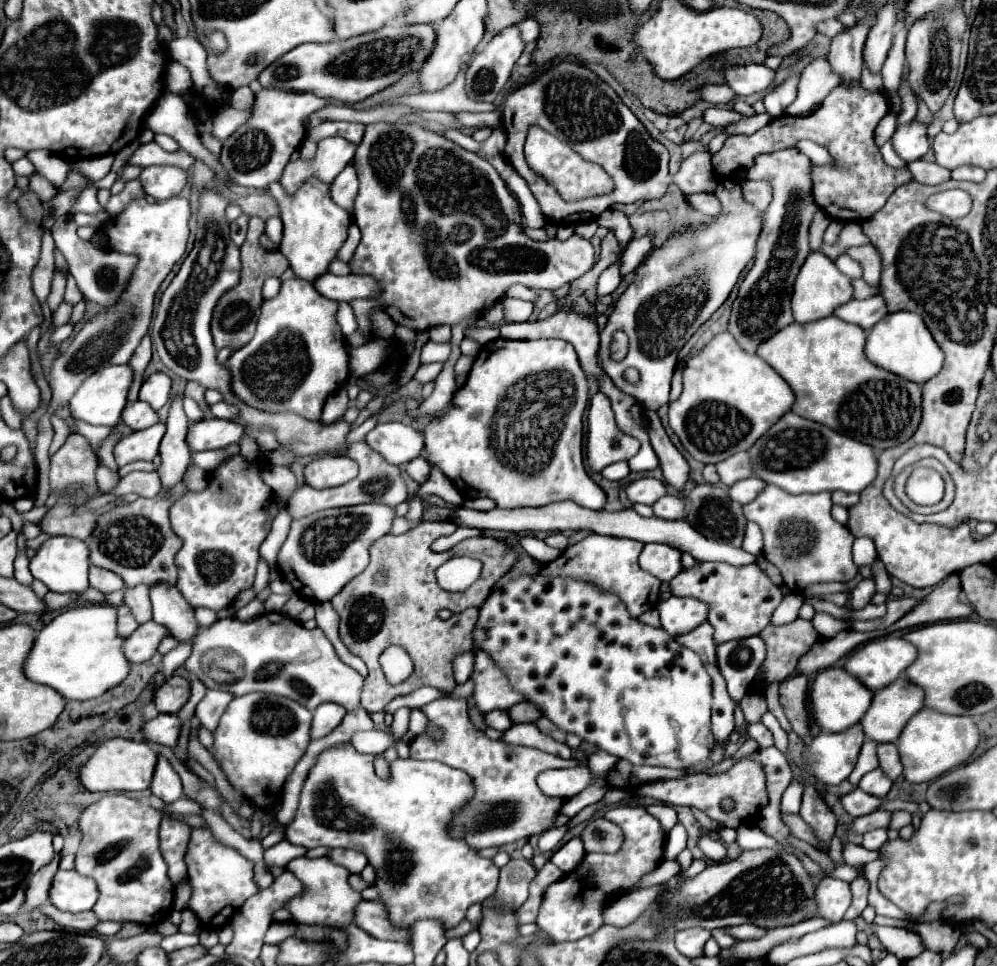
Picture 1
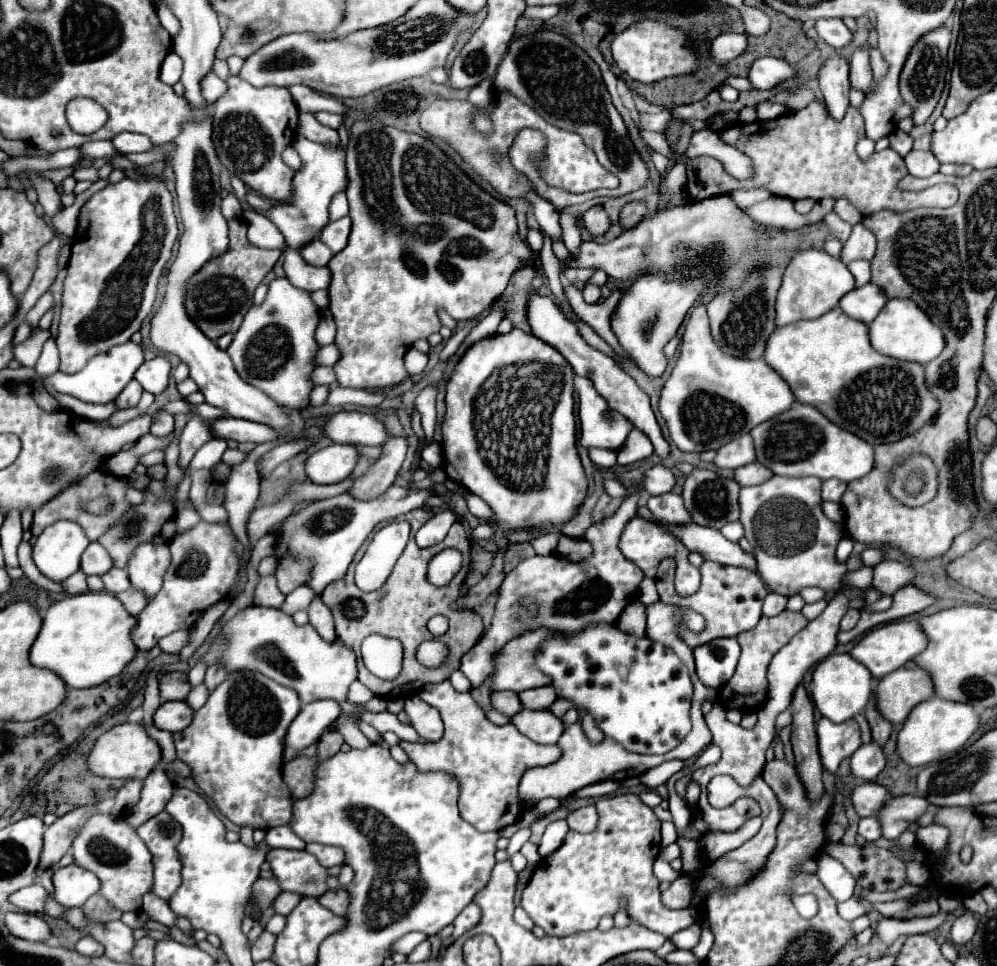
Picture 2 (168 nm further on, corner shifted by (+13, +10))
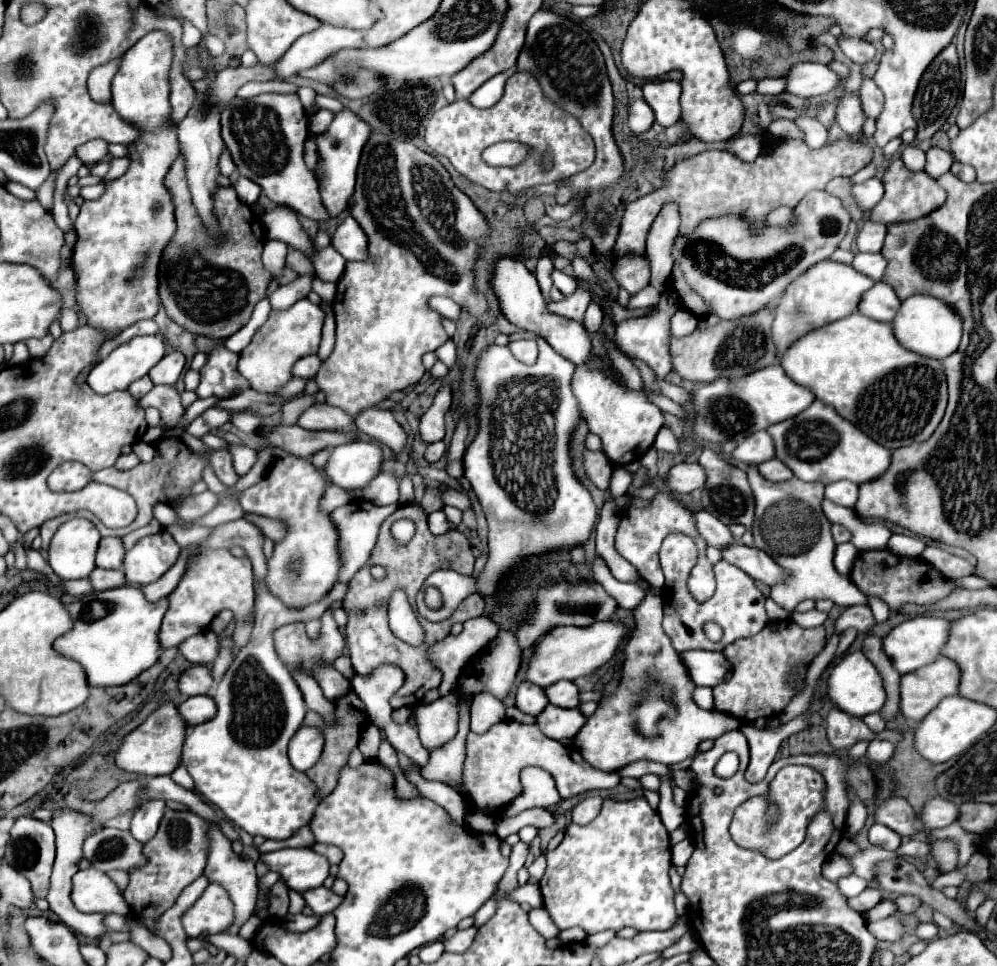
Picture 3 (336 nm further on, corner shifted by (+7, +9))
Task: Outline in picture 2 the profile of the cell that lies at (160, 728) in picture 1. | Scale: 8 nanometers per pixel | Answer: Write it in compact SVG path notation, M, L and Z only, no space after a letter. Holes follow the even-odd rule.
M165 701L153 715L155 727L165 731L181 731L183 727L191 725L193 709L185 701Z

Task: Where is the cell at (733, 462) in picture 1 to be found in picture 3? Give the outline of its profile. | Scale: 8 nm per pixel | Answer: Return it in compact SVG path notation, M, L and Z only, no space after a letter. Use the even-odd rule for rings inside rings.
M759 430L757 434L751 434L743 442L737 444L737 448L731 452L731 458L745 464L761 464L765 460L773 458L773 440L765 430Z

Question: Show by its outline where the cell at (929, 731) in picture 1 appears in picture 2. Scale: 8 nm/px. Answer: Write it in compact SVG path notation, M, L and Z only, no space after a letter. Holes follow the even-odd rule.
M933 697L915 707L907 717L907 721L903 723L903 729L899 731L897 739L897 753L907 765L921 767L923 763L927 765L939 761L943 755L961 749L967 743L967 739L977 731L977 727L979 727L979 715L973 711L971 705Z

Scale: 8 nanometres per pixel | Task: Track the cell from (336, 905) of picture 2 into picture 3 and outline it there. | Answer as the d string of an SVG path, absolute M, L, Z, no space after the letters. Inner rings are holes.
M321 886L317 890L309 890L303 894L307 906L317 914L317 916L323 916L323 914L329 914L333 912L341 902L343 902L343 896L335 894L333 890Z

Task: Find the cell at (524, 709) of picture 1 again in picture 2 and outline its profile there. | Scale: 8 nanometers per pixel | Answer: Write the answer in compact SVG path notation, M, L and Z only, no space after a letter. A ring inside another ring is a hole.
M537 687L537 689L529 689L529 691L523 691L519 693L521 697L521 703L525 709L549 709L555 699L557 699L557 693L555 693L555 687Z

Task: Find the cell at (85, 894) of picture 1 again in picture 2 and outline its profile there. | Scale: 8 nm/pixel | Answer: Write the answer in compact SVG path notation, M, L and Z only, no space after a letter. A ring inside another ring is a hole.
M75 863L63 869L55 869L53 885L55 885L55 901L69 909L83 907L85 901L101 889L95 873Z

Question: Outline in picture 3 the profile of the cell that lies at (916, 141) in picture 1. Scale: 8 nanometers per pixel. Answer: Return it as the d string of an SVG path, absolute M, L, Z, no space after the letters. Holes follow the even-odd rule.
M915 144L903 146L901 158L903 158L903 162L907 164L909 170L917 172L917 170L923 170L923 166L925 166L925 152L921 148L917 148Z

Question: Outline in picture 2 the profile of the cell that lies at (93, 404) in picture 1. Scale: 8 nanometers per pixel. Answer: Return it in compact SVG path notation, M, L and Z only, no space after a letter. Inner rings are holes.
M127 341L123 345L115 345L113 349L109 349L107 353L101 353L97 357L93 357L79 373L73 375L65 375L61 371L49 375L43 379L43 385L51 385L55 391L59 393L67 393L73 395L85 403L107 403L117 399L117 395L123 391L123 387L133 379L135 371L139 369L139 365L145 361L145 353L143 347Z

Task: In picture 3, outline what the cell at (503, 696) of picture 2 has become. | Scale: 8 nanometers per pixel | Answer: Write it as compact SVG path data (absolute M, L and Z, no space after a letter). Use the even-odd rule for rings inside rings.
M523 682L523 684L517 688L515 706L517 706L521 712L531 714L531 716L537 716L547 704L549 704L549 700L545 698L545 690L541 690L539 686L533 686L533 684L529 684L529 682Z

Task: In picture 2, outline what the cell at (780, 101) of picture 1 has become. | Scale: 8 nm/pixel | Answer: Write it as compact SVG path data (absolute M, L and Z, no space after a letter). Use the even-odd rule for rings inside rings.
M763 101L763 103L757 107L757 117L759 117L759 121L783 117L783 115L787 115L787 109L785 109L783 105L777 105L777 103L771 103L771 101Z

